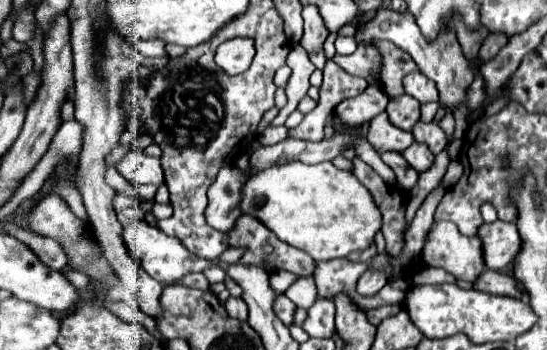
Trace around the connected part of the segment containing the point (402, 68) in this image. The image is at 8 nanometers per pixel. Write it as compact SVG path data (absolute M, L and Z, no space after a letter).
M374 41L374 45L378 47L380 57L382 57L382 67L380 67L380 75L378 75L378 81L382 85L382 91L388 97L402 95L404 93L402 79L408 73L416 71L416 65L414 65L412 57L406 51L398 49L390 41Z

